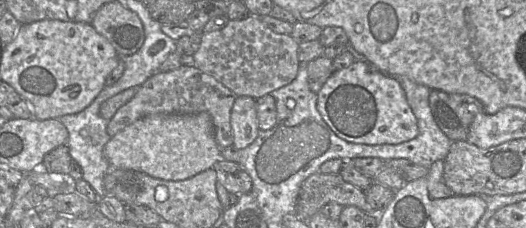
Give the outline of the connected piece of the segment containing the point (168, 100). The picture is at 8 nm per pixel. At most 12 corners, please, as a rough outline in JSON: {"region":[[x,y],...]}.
{"region":[[195,66],[157,71],[117,110],[112,137],[148,115],[207,112],[233,145],[236,97]]}

